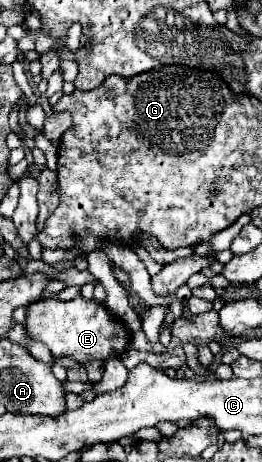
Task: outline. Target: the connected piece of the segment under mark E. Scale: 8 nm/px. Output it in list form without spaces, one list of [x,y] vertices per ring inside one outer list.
[[[43,298],[27,308],[27,332],[33,340],[47,344],[51,354],[57,356],[71,356],[79,364],[89,364],[99,360],[105,364],[109,358],[123,354],[131,342],[133,332],[129,332],[127,324],[113,316],[109,308],[95,300],[73,298],[73,300],[59,300],[59,298]]]

